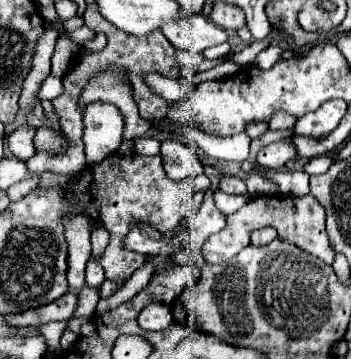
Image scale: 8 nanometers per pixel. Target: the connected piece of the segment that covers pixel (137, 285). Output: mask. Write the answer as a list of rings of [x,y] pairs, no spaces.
[[[147,260],[145,265],[135,271],[127,283],[122,288],[118,289],[114,295],[106,299],[101,298],[98,301],[97,315],[102,315],[105,311],[117,308],[144,289],[152,277],[152,272],[153,265]]]

